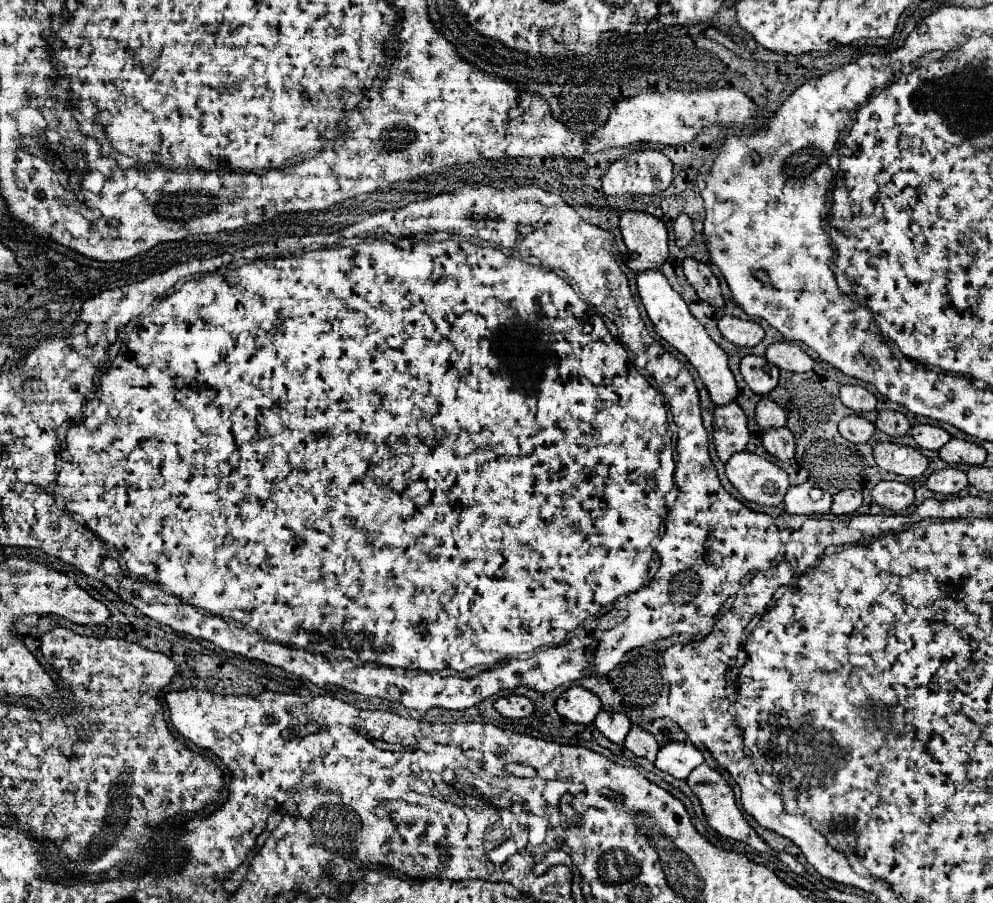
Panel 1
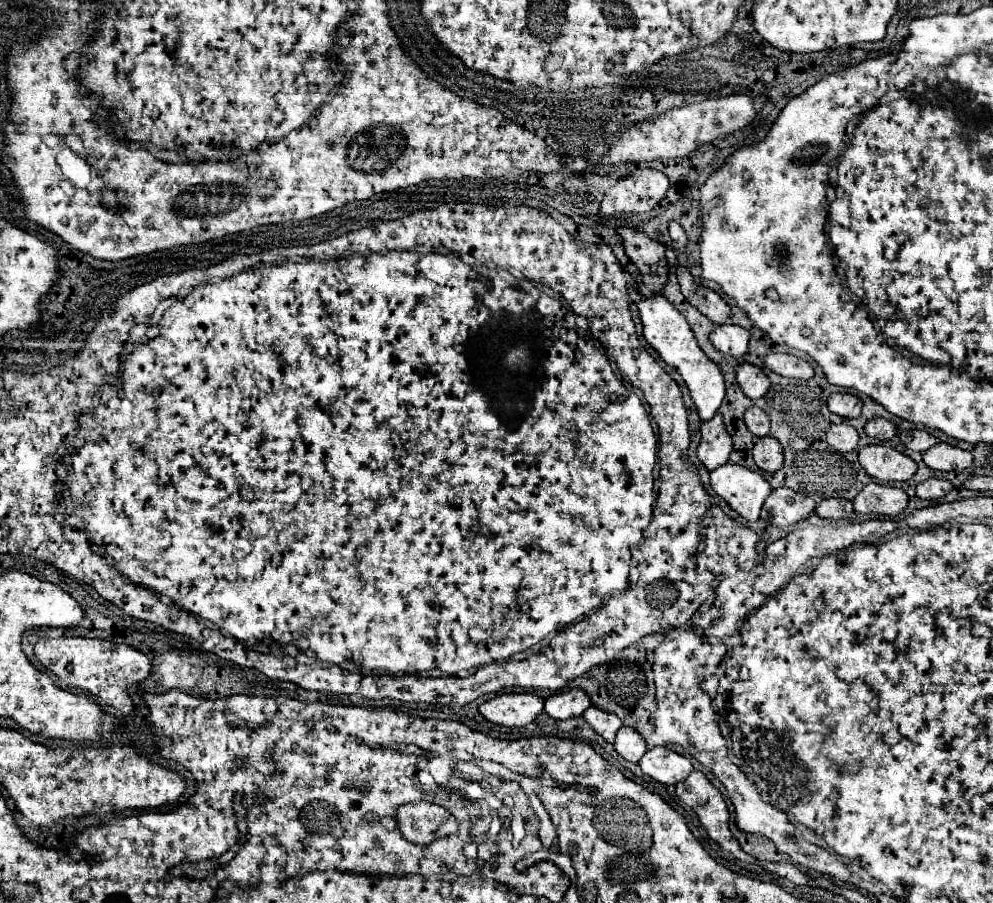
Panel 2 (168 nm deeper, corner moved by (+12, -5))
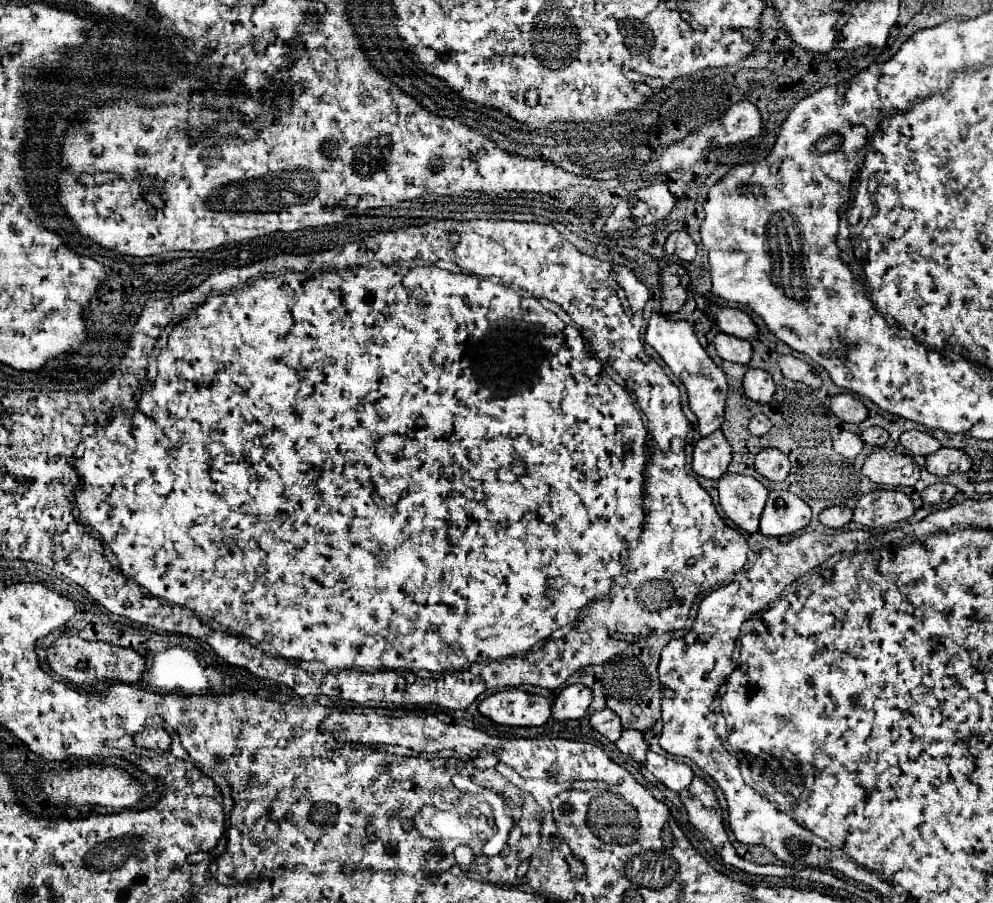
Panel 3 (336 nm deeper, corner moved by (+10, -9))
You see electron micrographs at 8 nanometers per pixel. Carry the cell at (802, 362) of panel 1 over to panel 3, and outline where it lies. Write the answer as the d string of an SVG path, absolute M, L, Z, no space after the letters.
M784 355L784 357L778 359L778 363L780 363L780 369L782 369L784 377L788 377L792 381L802 381L810 387L820 387L822 385L822 379L814 373L814 369L806 361L796 359L792 355Z

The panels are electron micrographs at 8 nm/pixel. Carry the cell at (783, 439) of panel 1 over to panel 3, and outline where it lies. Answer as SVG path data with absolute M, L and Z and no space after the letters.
M762 449L756 455L756 471L770 481L784 481L790 473L788 457L778 449Z

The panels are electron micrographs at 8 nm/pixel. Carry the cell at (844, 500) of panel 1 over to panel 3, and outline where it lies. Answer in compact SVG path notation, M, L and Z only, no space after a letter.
M828 507L818 515L820 523L830 529L842 529L846 523L852 521L852 509L848 507Z

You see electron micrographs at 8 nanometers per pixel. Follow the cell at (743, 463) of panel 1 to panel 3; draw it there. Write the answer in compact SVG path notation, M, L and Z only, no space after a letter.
M724 475L718 481L720 507L742 531L758 531L758 519L762 515L768 489L754 477Z

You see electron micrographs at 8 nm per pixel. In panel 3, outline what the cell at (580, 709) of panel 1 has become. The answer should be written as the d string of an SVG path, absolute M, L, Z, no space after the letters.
M568 685L560 691L552 705L552 717L558 721L568 721L568 719L580 719L586 715L588 705L592 701L592 691L582 685Z

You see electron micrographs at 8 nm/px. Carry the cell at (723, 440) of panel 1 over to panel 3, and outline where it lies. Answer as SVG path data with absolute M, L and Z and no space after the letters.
M714 431L712 435L708 435L696 443L692 469L700 477L720 479L726 473L730 459L732 459L732 449L730 449L726 437L720 431Z

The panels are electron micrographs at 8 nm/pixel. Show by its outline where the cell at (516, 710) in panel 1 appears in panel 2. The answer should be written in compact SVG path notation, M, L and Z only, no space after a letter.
M504 693L480 705L480 713L504 727L524 727L536 719L544 701L532 693Z

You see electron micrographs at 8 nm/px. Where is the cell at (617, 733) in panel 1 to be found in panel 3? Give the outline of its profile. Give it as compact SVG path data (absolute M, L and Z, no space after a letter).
M602 709L602 711L592 713L590 725L592 725L598 733L602 733L606 739L610 739L610 741L616 741L616 739L620 737L620 733L622 733L620 717L618 717L614 711L610 711L610 709Z

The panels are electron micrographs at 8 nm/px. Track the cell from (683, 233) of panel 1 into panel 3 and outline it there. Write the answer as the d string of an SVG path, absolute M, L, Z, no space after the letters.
M684 231L670 233L664 243L664 255L676 255L682 261L694 261L696 257L696 243Z

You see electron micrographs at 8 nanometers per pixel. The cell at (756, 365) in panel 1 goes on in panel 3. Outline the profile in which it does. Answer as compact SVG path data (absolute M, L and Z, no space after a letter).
M750 369L744 375L744 391L756 403L768 403L776 391L772 375L764 369Z

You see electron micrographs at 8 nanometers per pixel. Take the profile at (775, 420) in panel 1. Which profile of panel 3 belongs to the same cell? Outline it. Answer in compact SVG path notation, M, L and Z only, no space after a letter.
M754 415L752 419L750 419L750 425L748 425L748 431L752 433L752 435L756 435L756 437L762 437L762 435L766 435L768 431L770 431L770 427L772 427L772 423L770 423L770 419L766 417L766 415Z

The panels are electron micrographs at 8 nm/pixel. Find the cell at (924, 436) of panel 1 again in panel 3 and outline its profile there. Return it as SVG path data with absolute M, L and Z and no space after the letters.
M906 431L900 435L900 445L912 453L912 455L930 455L934 451L938 451L942 445L938 439L934 439L930 433L926 431Z

